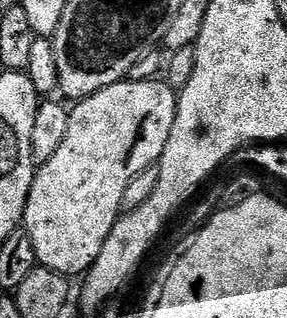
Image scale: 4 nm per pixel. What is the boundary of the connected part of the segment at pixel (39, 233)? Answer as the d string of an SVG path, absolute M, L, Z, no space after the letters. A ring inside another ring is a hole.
M126 79L116 81L111 87L101 89L87 98L78 100L74 104L77 106L72 106L69 114L67 136L63 139L63 144L59 146L59 151L55 151L55 155L51 155L51 159L47 164L40 166L36 170L33 186L25 204L23 229L24 232L28 233L31 243L37 252L37 260L44 268L53 269L57 273L66 275L74 275L73 273L81 275L93 266L99 251L103 247L103 243L107 239L107 235L111 235L111 227L115 227L118 217L122 216L121 204L123 203L123 191L127 191L127 183L131 183L131 179L135 179L135 175L139 175L139 171L152 169L160 162L163 151L167 147L167 139L171 139L171 127L175 123L175 115L177 114L177 98L178 94L164 80L131 81Z

